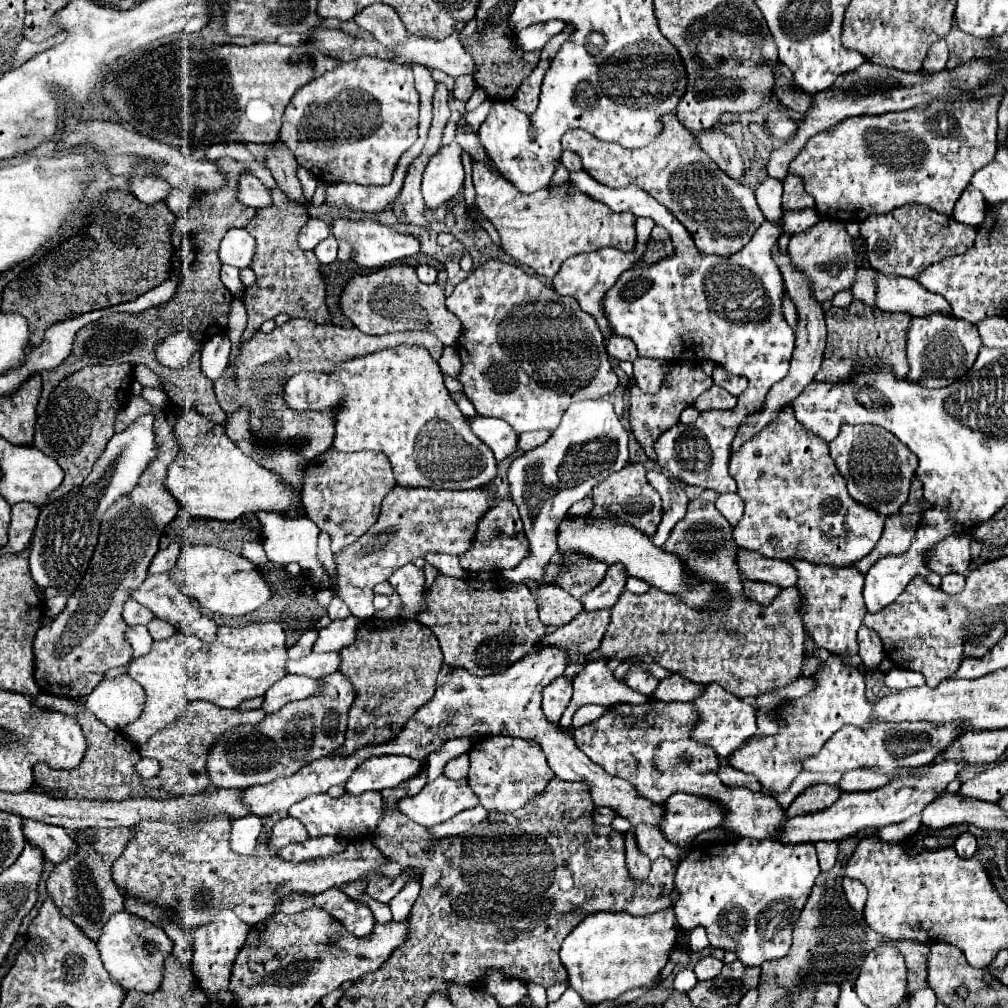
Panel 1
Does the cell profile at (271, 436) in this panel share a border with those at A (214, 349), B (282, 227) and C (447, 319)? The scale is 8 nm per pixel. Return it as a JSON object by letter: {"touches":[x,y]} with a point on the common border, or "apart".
{"A":{"touches":[220,376]},"B":{"touches":[311,321]},"C":{"touches":[398,331]}}

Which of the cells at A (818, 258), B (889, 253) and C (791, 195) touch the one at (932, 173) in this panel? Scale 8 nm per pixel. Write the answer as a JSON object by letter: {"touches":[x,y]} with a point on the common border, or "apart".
{"A":{"touches":[834,218]},"B":{"touches":[907,204]},"C":{"touches":[803,187]}}

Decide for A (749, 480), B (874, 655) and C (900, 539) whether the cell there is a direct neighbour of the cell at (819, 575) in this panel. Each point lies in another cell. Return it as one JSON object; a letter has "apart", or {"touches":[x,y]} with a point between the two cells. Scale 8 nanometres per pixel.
{"A":{"touches":[818,563]},"B":{"touches":[857,640]},"C":{"touches":[858,569]}}

